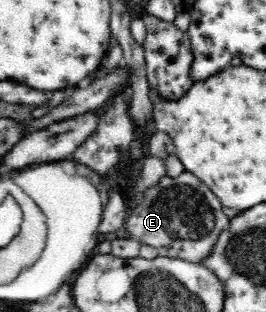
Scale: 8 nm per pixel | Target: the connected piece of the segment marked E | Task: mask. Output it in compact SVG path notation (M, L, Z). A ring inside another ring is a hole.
M182 171L175 178L164 175L158 184L148 190L140 204L129 211L120 235L157 248L160 256L182 257L184 260L200 263L210 256L217 238L230 224L231 218L222 212L222 206L220 200L214 196L214 192L192 172Z

